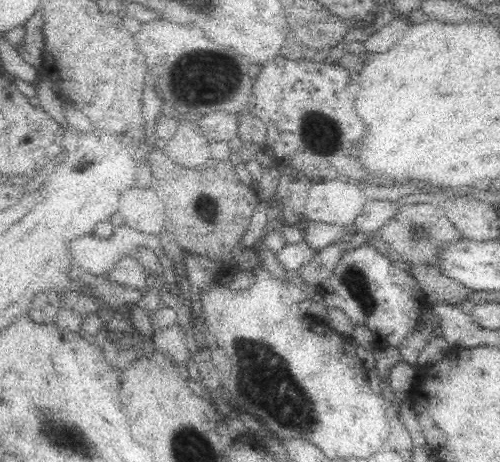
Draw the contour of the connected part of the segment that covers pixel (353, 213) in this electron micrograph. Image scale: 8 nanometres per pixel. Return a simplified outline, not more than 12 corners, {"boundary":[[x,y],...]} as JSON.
{"boundary":[[338,178],[316,184],[303,220],[350,227],[366,204]]}

